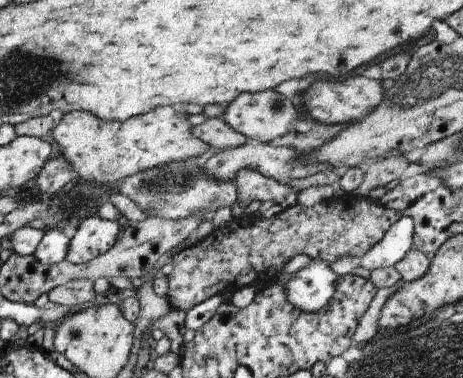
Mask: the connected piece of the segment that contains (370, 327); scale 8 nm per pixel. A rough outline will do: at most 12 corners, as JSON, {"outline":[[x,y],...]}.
{"outline":[[401,285],[377,289],[357,324],[352,343],[367,343],[382,334],[381,308]]}

